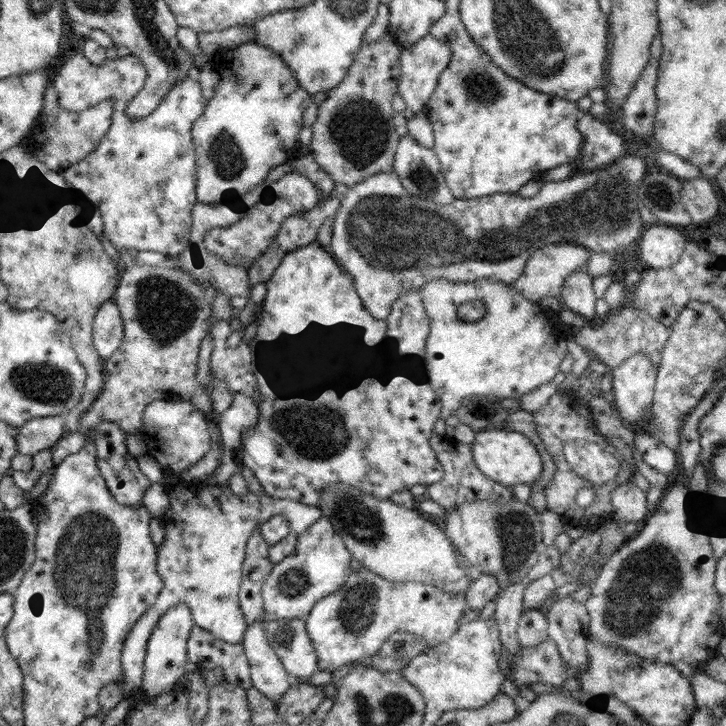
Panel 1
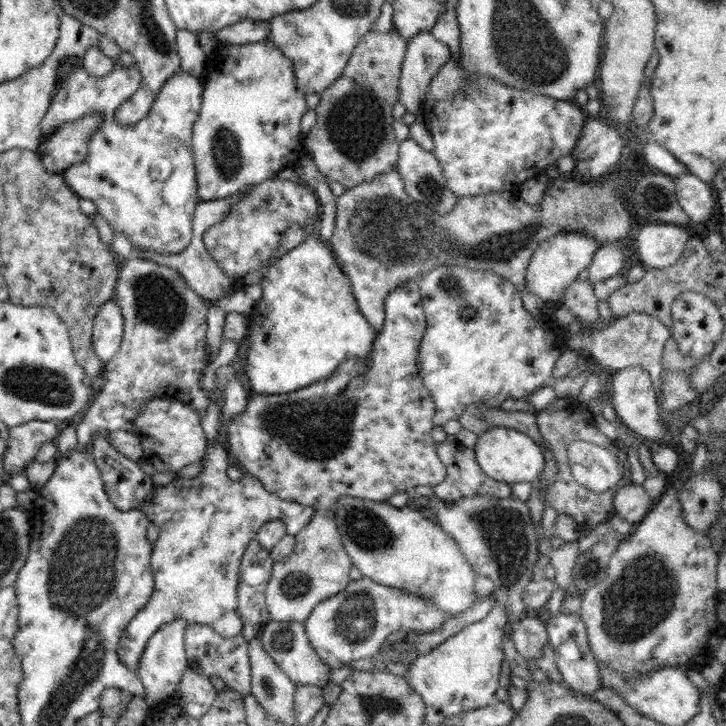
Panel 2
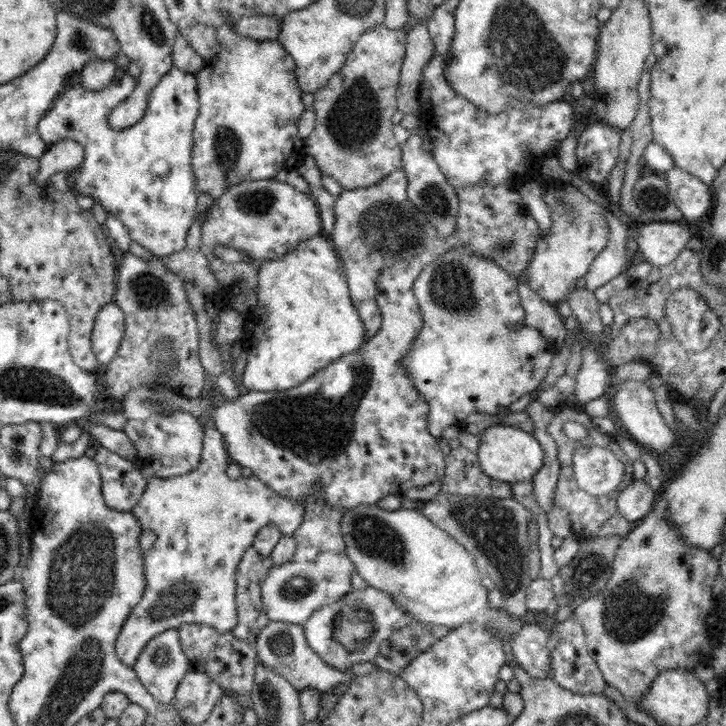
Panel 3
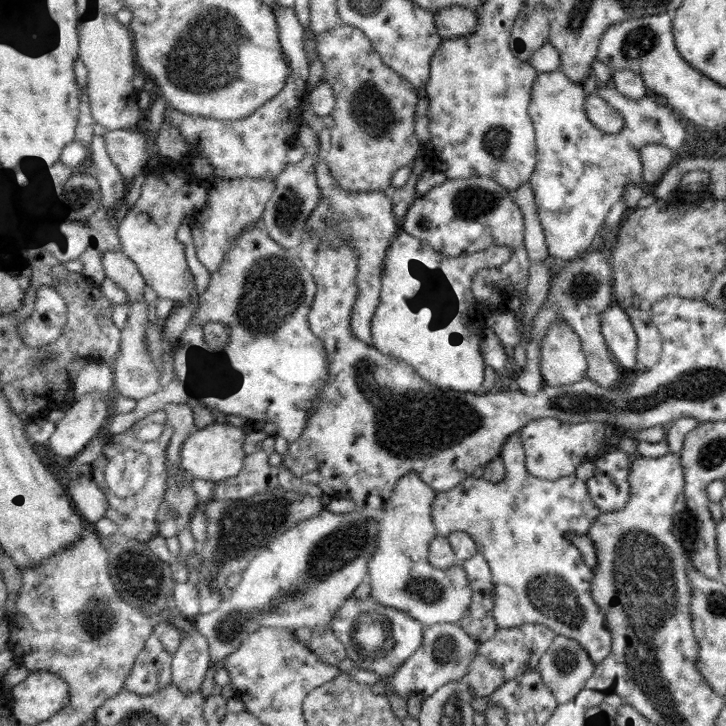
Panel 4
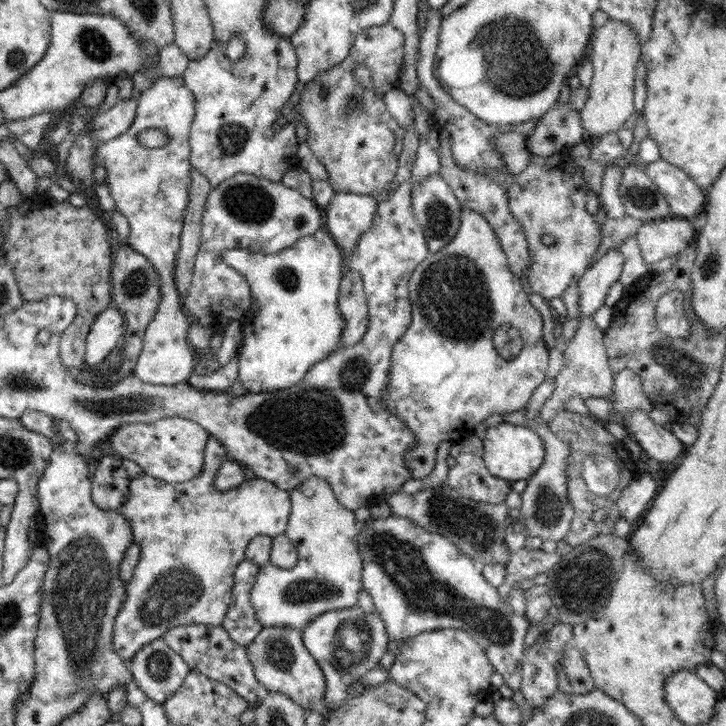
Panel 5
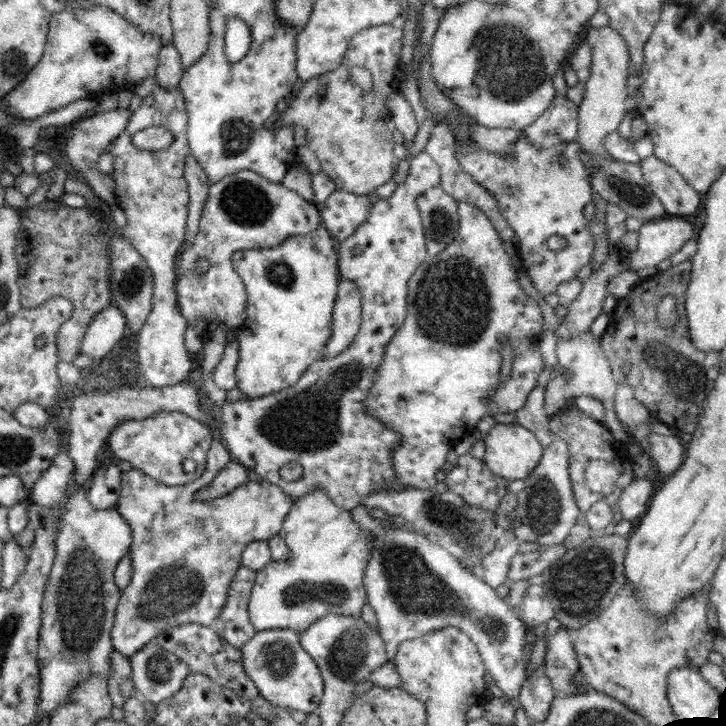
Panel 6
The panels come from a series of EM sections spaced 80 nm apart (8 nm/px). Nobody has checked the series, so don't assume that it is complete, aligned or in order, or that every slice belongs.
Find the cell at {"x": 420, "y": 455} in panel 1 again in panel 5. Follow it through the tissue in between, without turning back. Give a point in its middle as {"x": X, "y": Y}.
{"x": 333, "y": 425}

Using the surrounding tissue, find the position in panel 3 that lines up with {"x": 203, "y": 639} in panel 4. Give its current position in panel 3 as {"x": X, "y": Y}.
{"x": 522, "y": 639}

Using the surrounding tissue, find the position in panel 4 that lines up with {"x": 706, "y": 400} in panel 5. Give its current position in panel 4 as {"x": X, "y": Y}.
{"x": 19, "y": 400}

